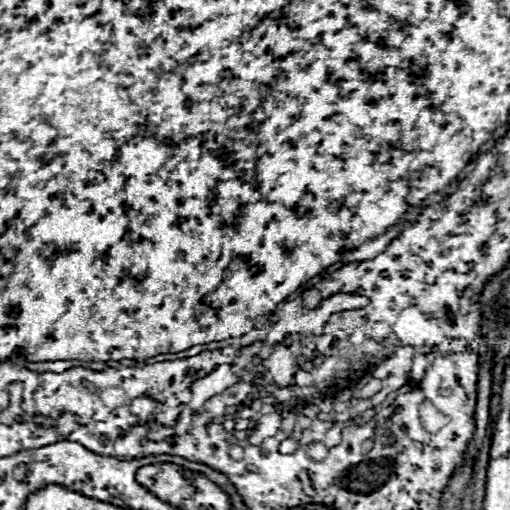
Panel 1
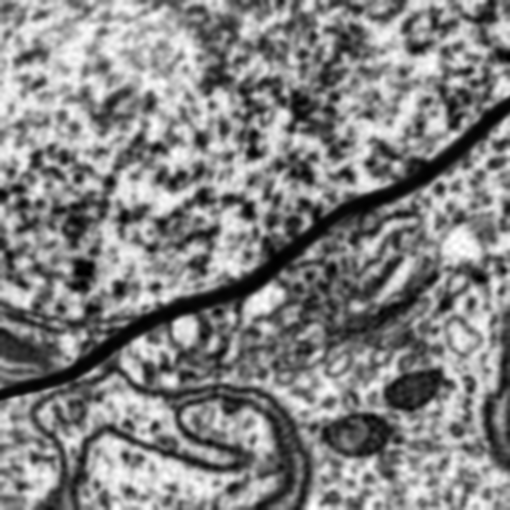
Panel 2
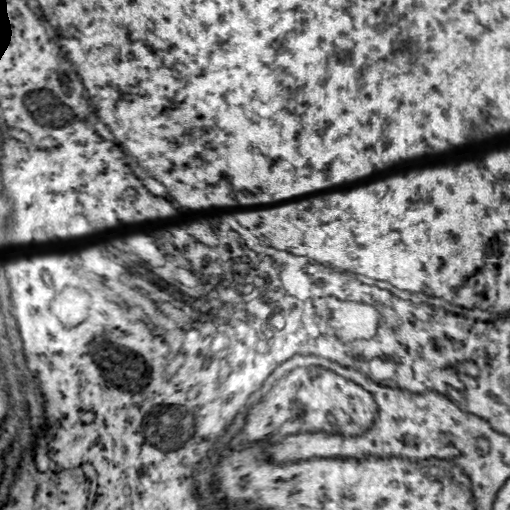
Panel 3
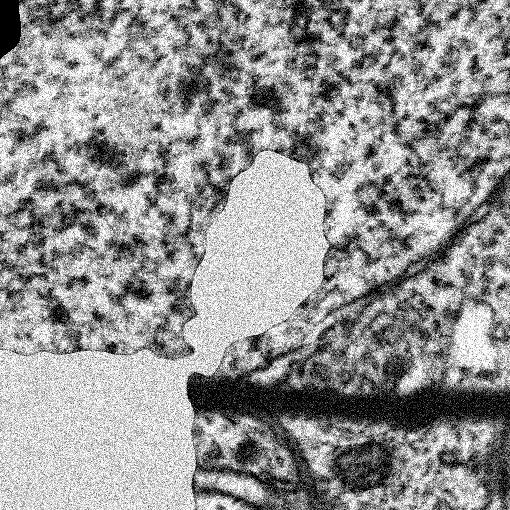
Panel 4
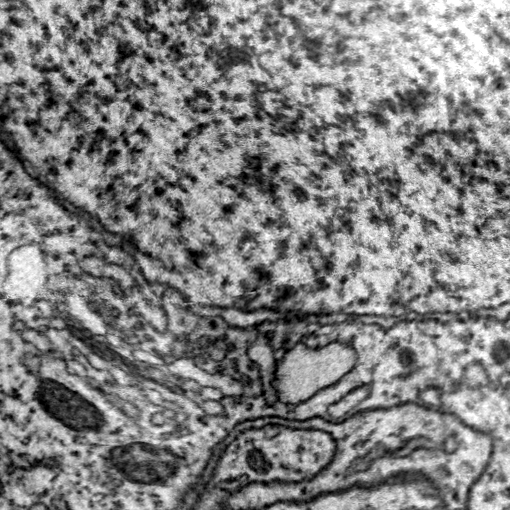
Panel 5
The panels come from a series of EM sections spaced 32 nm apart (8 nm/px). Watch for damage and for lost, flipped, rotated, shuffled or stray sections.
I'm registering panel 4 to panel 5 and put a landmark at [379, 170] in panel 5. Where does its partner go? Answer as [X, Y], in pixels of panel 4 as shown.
[134, 237]

